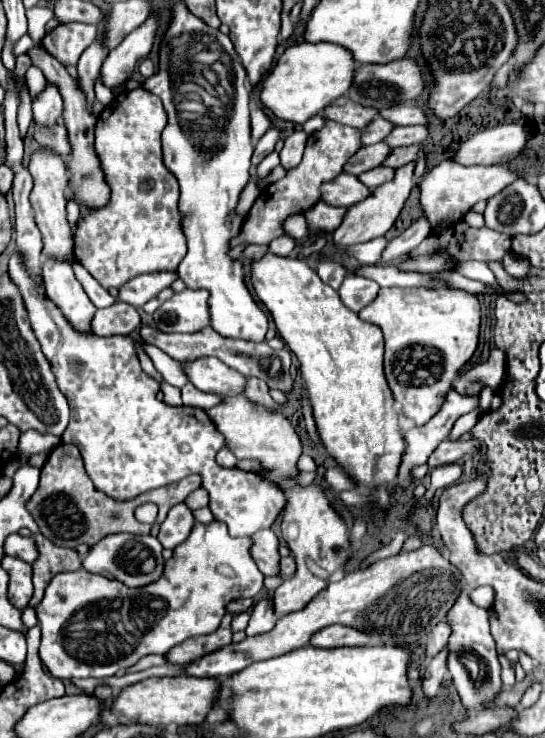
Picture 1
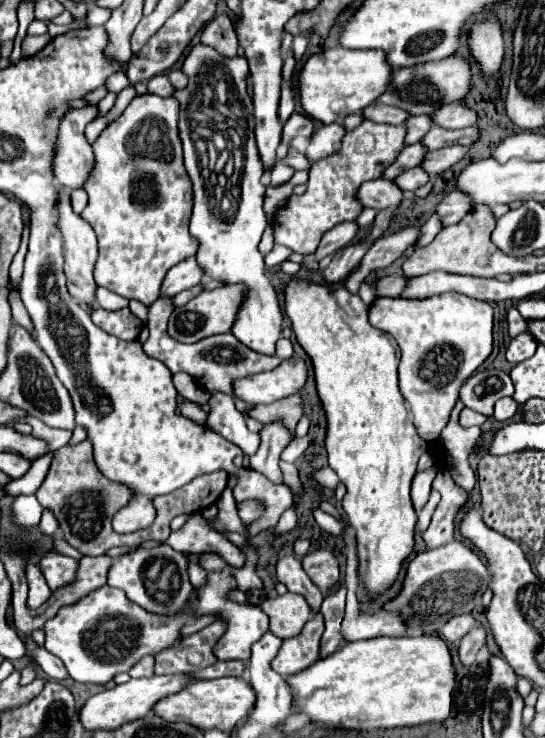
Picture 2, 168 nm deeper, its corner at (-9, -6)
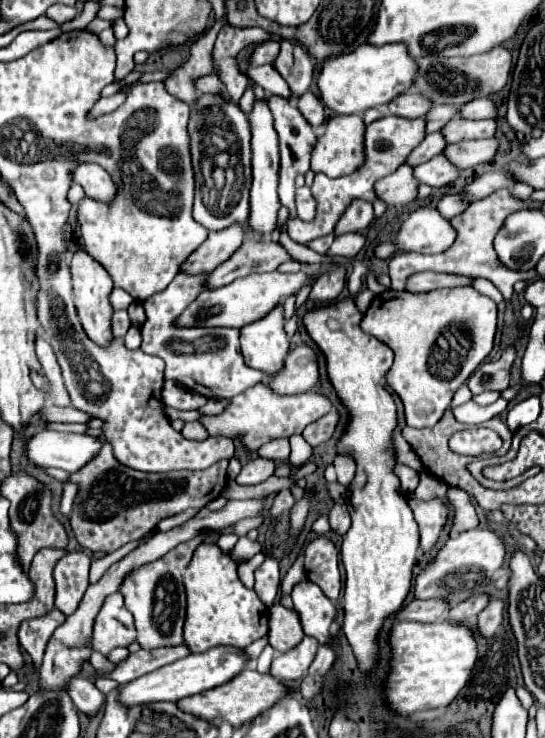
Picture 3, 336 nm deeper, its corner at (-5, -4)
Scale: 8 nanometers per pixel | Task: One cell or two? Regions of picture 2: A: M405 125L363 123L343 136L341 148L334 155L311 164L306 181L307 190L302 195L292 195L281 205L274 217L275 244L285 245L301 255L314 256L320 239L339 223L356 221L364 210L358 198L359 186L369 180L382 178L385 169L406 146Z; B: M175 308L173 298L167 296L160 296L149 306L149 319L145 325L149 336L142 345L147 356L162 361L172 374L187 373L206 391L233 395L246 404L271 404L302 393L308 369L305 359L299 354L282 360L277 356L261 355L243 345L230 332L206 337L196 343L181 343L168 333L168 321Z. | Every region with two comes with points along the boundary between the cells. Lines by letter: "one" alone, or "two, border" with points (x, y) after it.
A: one
B: two, border (280, 360), (270, 370), (248, 374), (237, 379), (233, 383), (233, 394)

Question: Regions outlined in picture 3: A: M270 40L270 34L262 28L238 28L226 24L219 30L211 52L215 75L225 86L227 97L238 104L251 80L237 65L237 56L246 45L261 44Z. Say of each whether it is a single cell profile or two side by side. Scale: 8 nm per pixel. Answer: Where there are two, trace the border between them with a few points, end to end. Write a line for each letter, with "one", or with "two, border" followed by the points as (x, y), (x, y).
A: one

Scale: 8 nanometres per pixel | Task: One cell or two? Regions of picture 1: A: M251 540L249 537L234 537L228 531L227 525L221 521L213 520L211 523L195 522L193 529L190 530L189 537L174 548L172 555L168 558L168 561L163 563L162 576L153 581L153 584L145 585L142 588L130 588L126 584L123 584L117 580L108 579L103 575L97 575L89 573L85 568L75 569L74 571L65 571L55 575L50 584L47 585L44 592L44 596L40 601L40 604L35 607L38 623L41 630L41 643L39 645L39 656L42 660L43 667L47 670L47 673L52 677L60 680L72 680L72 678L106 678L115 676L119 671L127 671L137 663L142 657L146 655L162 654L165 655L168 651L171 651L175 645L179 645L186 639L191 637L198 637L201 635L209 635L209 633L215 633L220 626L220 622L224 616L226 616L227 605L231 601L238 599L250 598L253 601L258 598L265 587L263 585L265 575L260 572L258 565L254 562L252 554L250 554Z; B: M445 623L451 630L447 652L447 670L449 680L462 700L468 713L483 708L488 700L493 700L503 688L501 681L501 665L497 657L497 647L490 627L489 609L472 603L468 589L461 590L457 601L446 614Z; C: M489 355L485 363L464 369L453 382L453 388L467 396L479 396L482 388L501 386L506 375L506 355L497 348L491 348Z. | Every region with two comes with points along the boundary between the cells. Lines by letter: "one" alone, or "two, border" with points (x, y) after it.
A: one
B: one
C: one

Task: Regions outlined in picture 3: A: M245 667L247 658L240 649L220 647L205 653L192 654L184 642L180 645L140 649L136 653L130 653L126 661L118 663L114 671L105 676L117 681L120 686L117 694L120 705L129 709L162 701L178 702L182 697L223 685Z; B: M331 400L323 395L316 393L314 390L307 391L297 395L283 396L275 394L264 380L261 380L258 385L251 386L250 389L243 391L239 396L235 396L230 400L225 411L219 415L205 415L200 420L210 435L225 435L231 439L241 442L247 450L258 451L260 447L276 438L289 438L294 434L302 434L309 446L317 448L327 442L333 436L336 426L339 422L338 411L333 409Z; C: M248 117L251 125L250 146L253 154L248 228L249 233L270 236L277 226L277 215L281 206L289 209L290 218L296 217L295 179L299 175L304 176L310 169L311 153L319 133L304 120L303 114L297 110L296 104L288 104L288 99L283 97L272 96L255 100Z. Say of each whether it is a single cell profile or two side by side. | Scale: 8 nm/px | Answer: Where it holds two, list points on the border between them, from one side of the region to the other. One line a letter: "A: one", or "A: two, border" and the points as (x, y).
A: two, border (192, 654), (155, 668), (128, 680), (120, 686)
B: two, border (333, 409), (311, 422), (302, 433)
C: two, border (268, 98), (266, 103), (273, 120), (279, 149), (277, 195), (281, 205)

